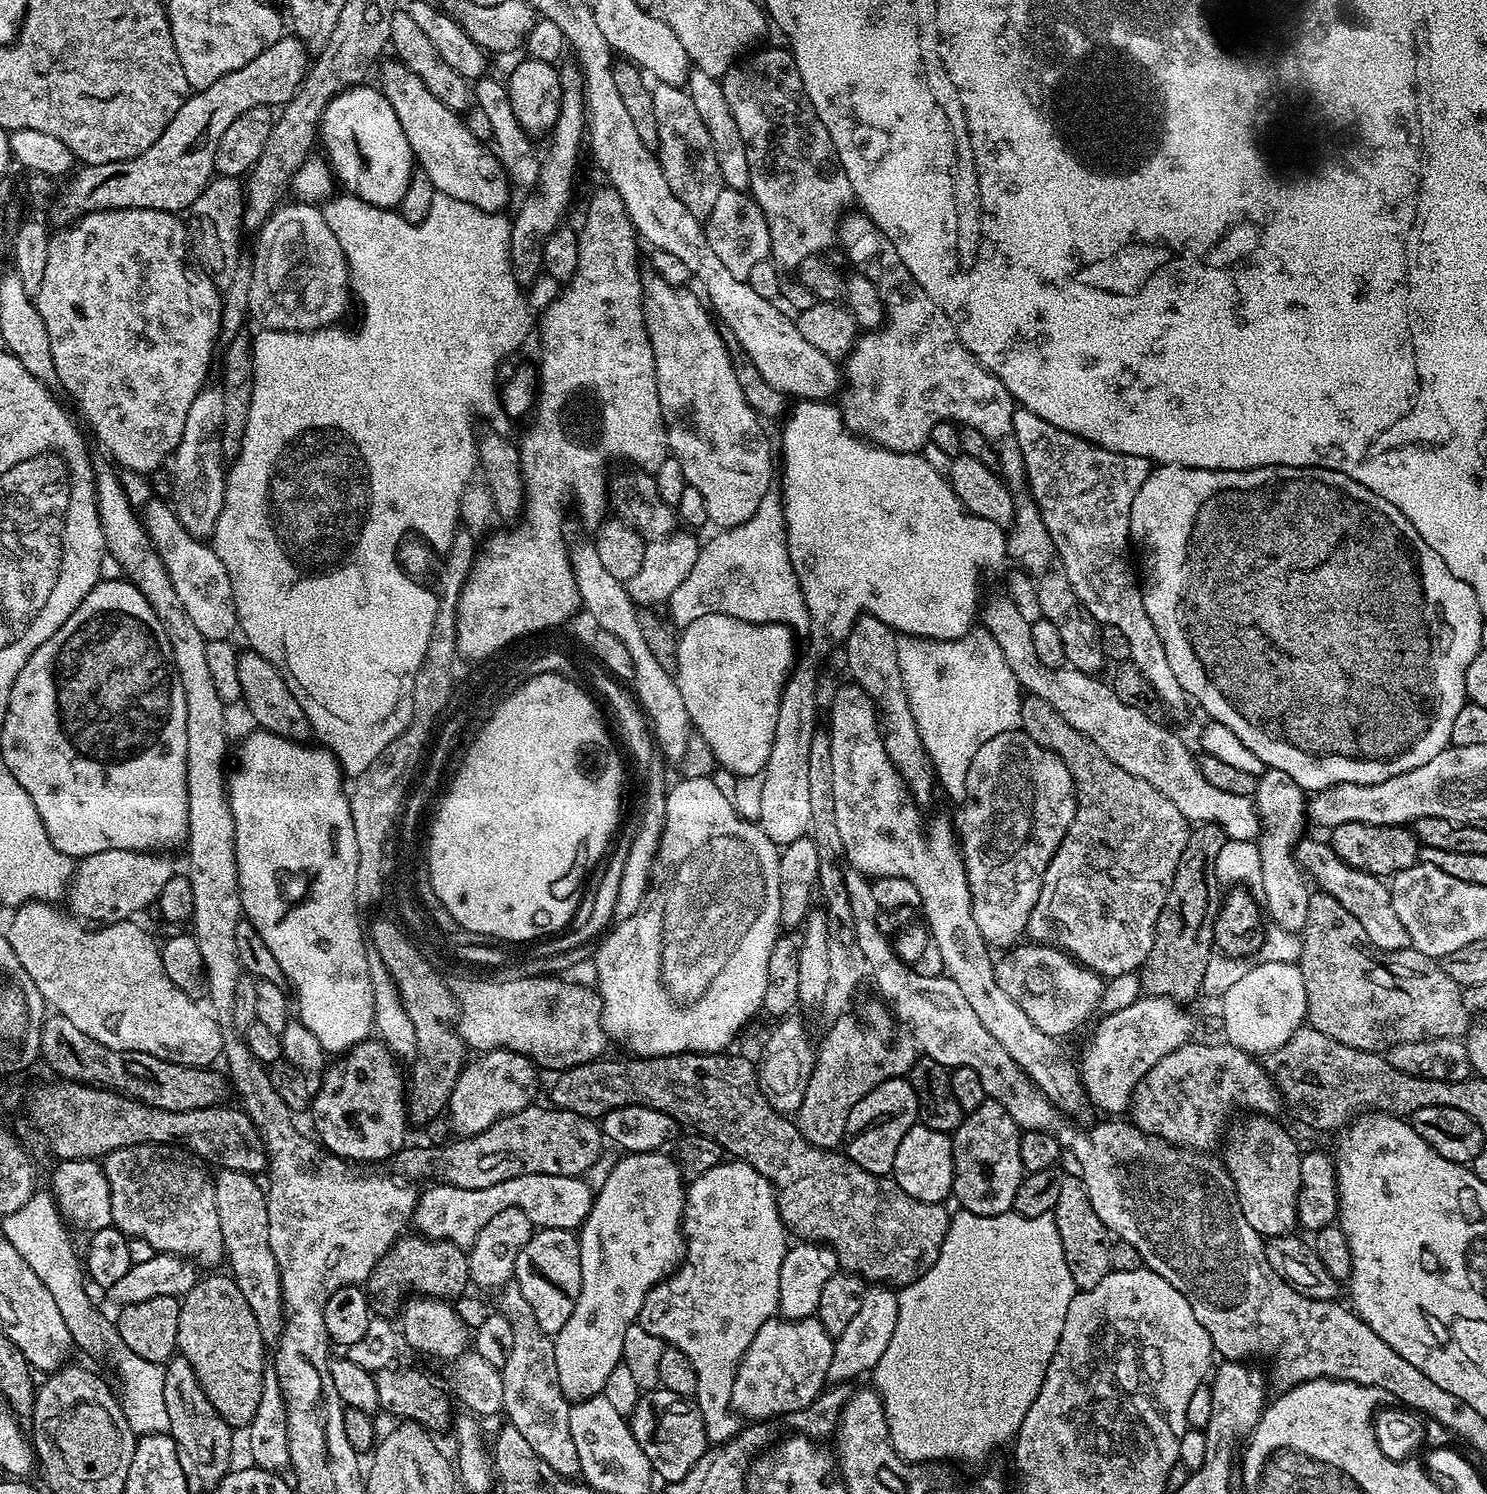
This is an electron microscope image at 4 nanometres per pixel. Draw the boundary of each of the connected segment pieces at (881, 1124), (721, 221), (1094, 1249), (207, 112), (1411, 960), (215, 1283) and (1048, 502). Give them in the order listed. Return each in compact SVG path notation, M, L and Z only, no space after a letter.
M907 1078L887 1080L882 1086L874 1086L874 1090L850 1110L844 1131L848 1159L870 1174L888 1176L894 1166L894 1154L898 1154L898 1145L916 1125L919 1114L918 1098Z
M730 187L720 189L714 208L703 221L706 238L722 262L729 267L735 278L747 280L750 270L754 270L754 262L762 262L770 256L770 230L766 226L766 218L755 200L747 191Z
M1079 1175L1064 1176L1054 1215L1058 1234L1062 1238L1062 1250L1066 1258L1066 1266L1070 1270L1070 1278L1074 1278L1077 1289L1080 1290L1098 1286L1098 1282L1102 1282L1102 1278L1106 1278L1106 1274L1112 1271L1110 1250L1114 1237L1102 1222L1102 1218L1098 1218L1098 1214L1094 1212L1094 1206L1090 1204L1084 1182Z
M295 34L281 36L278 42L266 46L258 58L250 58L246 66L222 74L218 82L189 95L150 150L122 162L77 167L67 177L64 193L51 201L51 223L68 226L81 216L103 212L106 208L149 208L173 214L187 213L198 194L202 194L214 178L216 147L222 134L226 134L226 126L251 108L272 110L288 104L304 83L309 67L310 53L299 37Z
M1312 892L1298 965L1306 986L1307 1023L1326 1034L1326 1038L1342 1042L1342 1046L1384 1054L1402 1042L1457 1039L1468 1035L1470 1017L1466 1006L1462 1006L1462 989L1450 974L1446 974L1443 963L1411 946L1393 952L1374 947L1370 938L1366 938L1366 930L1362 930L1358 918L1354 918L1354 914L1350 914L1350 910L1346 910L1346 906L1329 892Z
M231 1275L208 1276L197 1279L196 1284L180 1300L178 1314L178 1338L176 1347L179 1355L188 1359L194 1366L194 1374L206 1390L206 1398L214 1402L218 1414L233 1430L243 1429L254 1418L254 1410L258 1410L258 1402L262 1402L264 1389L264 1347L266 1341L262 1330L258 1330L258 1318L254 1318L254 1310L250 1310L250 1302L242 1298L242 1290L238 1290L235 1279Z
M1017 407L1013 422L1014 438L1018 440L1018 450L1022 452L1028 491L1036 499L1040 517L1062 558L1062 566L1066 570L1066 578L1070 578L1070 586L1074 586L1074 594L1097 625L1116 626L1125 636L1128 643L1126 652L1131 663L1136 664L1150 686L1154 686L1161 705L1172 712L1182 711L1186 703L1182 682L1178 682L1174 670L1170 670L1166 650L1158 638L1158 632L1154 630L1154 624L1150 622L1150 614L1146 614L1144 609L1144 594L1137 573L1136 576L1132 573L1132 564L1128 561L1130 506L1134 504L1134 494L1138 494L1142 482L1146 482L1150 462L1141 456L1111 452L1066 430L1058 430L1058 426L1050 426L1050 422L1022 407Z

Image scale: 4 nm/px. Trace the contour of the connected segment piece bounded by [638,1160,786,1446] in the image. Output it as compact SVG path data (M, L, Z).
M724 1160L714 1167L707 1168L707 1170L701 1172L698 1178L694 1178L687 1185L684 1193L684 1223L682 1225L682 1231L686 1237L684 1259L680 1267L671 1276L661 1280L660 1283L654 1285L648 1291L646 1302L642 1302L642 1310L640 1311L638 1323L646 1330L656 1333L656 1336L660 1340L663 1340L665 1345L682 1350L682 1354L686 1354L686 1358L694 1366L694 1374L696 1375L694 1403L698 1411L704 1416L708 1443L709 1445L715 1446L717 1444L725 1444L727 1440L733 1440L740 1433L742 1427L741 1417L737 1415L732 1407L734 1378L738 1374L738 1366L742 1362L742 1358L746 1354L750 1342L754 1342L754 1334L758 1334L758 1330L764 1323L777 1315L780 1307L780 1299L778 1298L778 1274L782 1270L782 1258L786 1251L786 1243L784 1244L786 1229L784 1223L780 1220L780 1211L776 1209L776 1192L772 1188L772 1183L764 1175L758 1174L758 1170L754 1170L754 1166L750 1166L744 1160Z

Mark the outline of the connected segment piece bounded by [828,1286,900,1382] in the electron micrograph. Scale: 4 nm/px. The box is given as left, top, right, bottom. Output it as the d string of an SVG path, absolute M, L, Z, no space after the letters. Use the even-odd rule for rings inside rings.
M872 1286L862 1298L862 1310L850 1318L850 1326L842 1330L842 1334L834 1340L834 1358L830 1362L828 1379L832 1382L852 1382L855 1376L871 1373L878 1366L878 1358L882 1358L886 1346L894 1334L894 1326L898 1326L899 1295L888 1286Z

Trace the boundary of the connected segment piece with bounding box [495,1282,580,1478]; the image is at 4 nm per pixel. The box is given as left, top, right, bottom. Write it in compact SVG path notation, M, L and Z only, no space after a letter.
M509 1282L495 1293L499 1315L510 1322L510 1330L514 1334L514 1346L510 1346L508 1357L504 1363L500 1377L502 1378L502 1398L504 1406L503 1415L507 1423L514 1426L514 1430L522 1433L522 1438L530 1442L530 1450L553 1467L558 1474L569 1478L580 1476L580 1463L578 1462L578 1450L574 1450L574 1438L570 1438L570 1401L565 1396L562 1386L558 1382L558 1362L554 1362L554 1339L547 1336L538 1326L538 1318L534 1318L534 1310L530 1310L530 1302L526 1302L526 1294L515 1282Z

